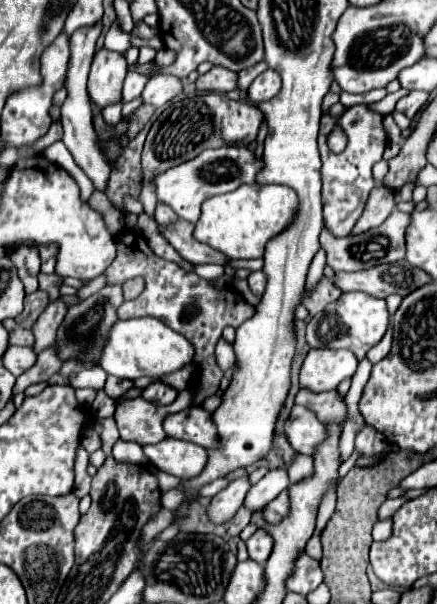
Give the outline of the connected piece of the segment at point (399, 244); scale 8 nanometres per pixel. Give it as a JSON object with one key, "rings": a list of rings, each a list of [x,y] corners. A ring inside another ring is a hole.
{"rings":[[[393,210],[393,214],[377,228],[371,228],[363,234],[355,236],[345,236],[345,238],[335,238],[327,230],[321,232],[321,248],[327,254],[327,264],[335,272],[357,272],[375,266],[377,262],[397,262],[405,258],[405,230],[411,222],[411,214]]]}

